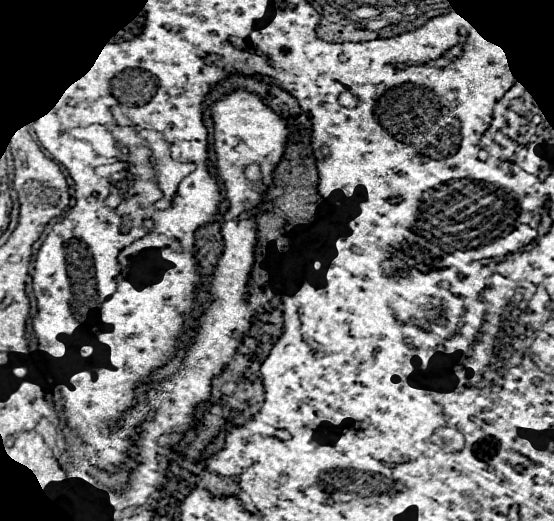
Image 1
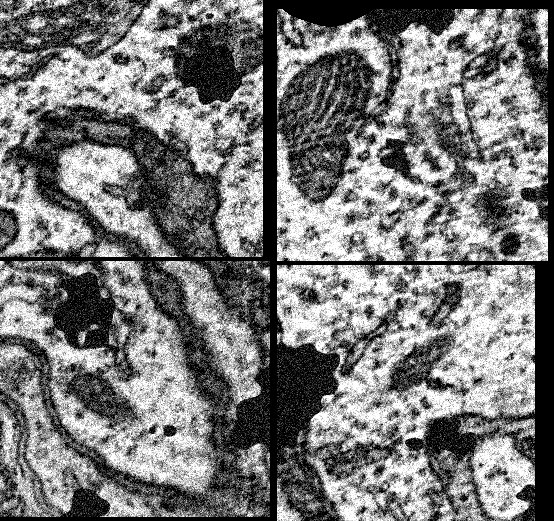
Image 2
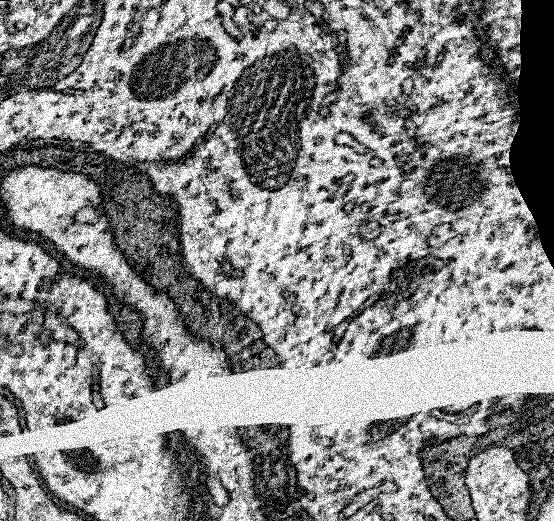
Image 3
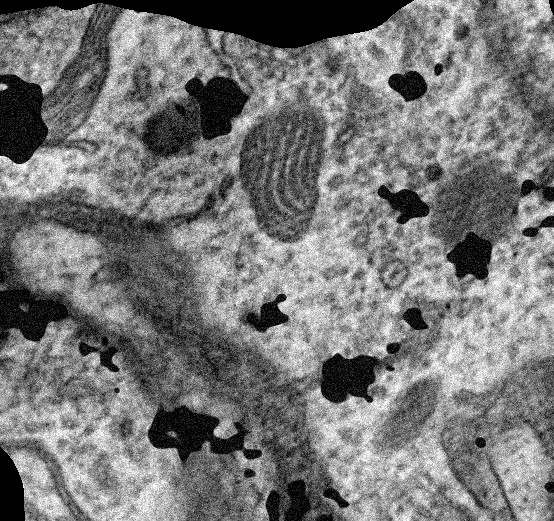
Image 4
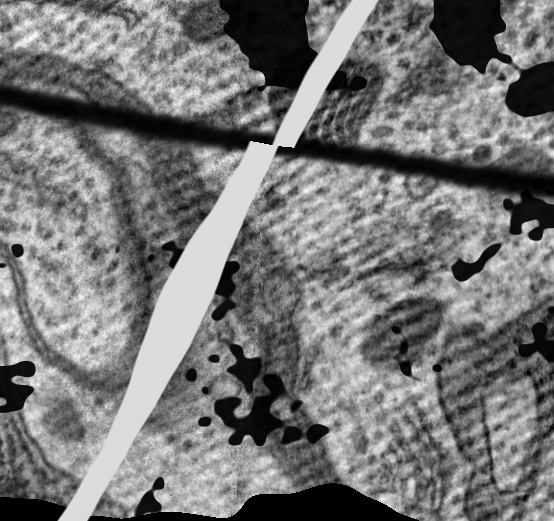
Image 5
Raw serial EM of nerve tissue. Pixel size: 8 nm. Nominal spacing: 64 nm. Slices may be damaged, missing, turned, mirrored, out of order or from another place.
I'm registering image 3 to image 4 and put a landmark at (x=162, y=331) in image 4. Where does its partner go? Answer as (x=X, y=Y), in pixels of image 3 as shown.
(x=136, y=279)

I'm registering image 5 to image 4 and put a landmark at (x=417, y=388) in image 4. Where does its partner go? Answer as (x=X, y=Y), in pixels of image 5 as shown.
(x=421, y=303)

